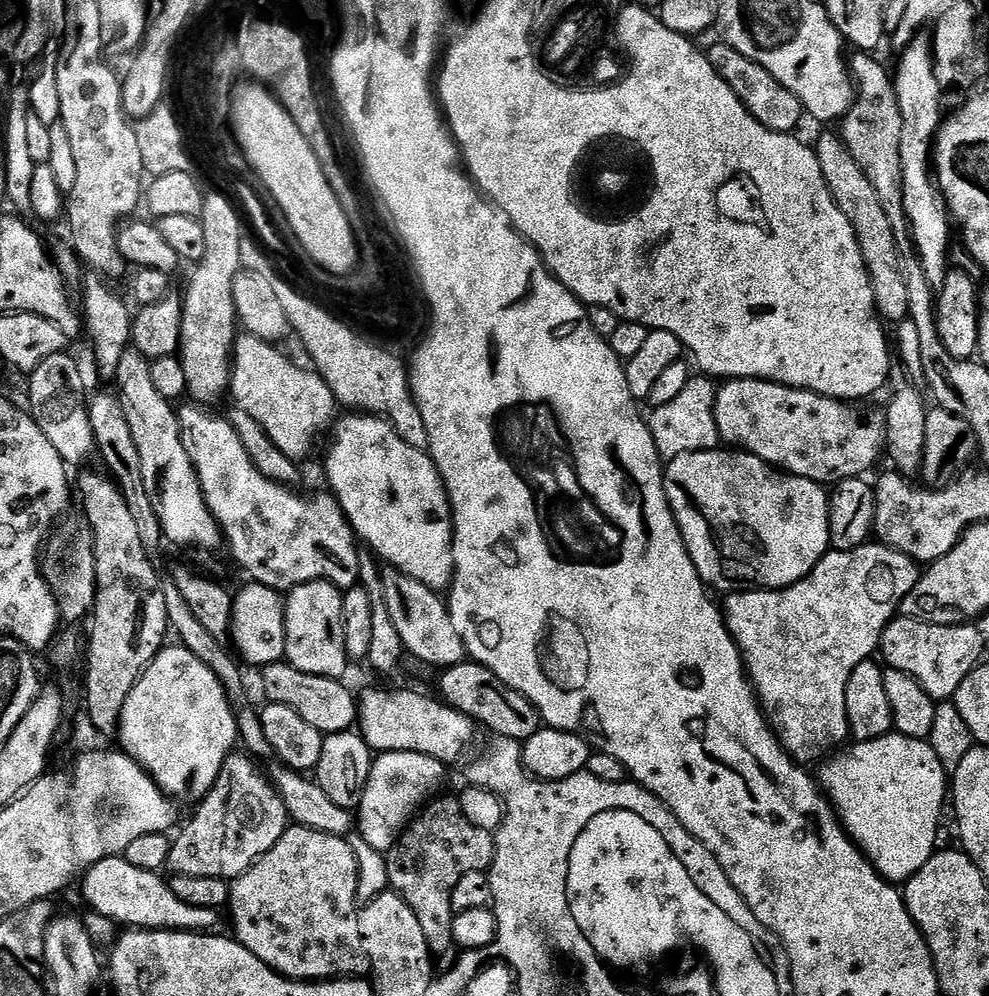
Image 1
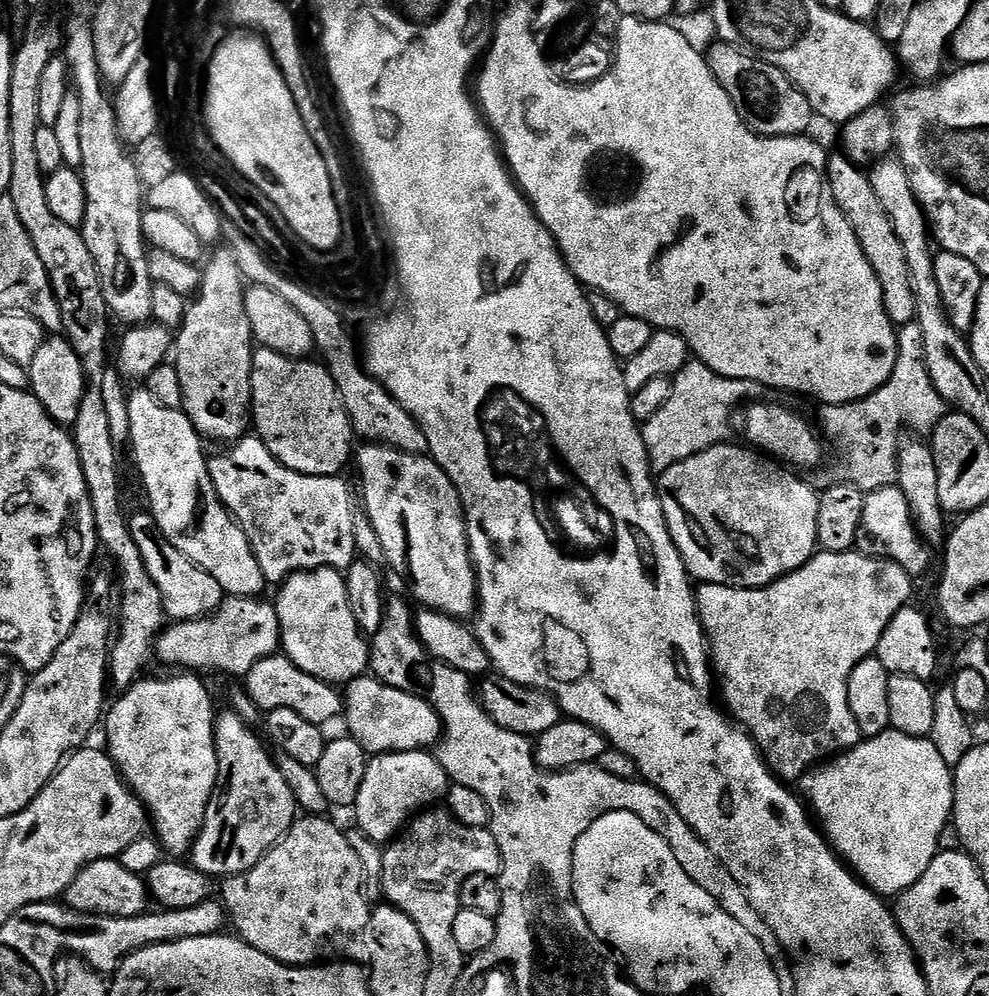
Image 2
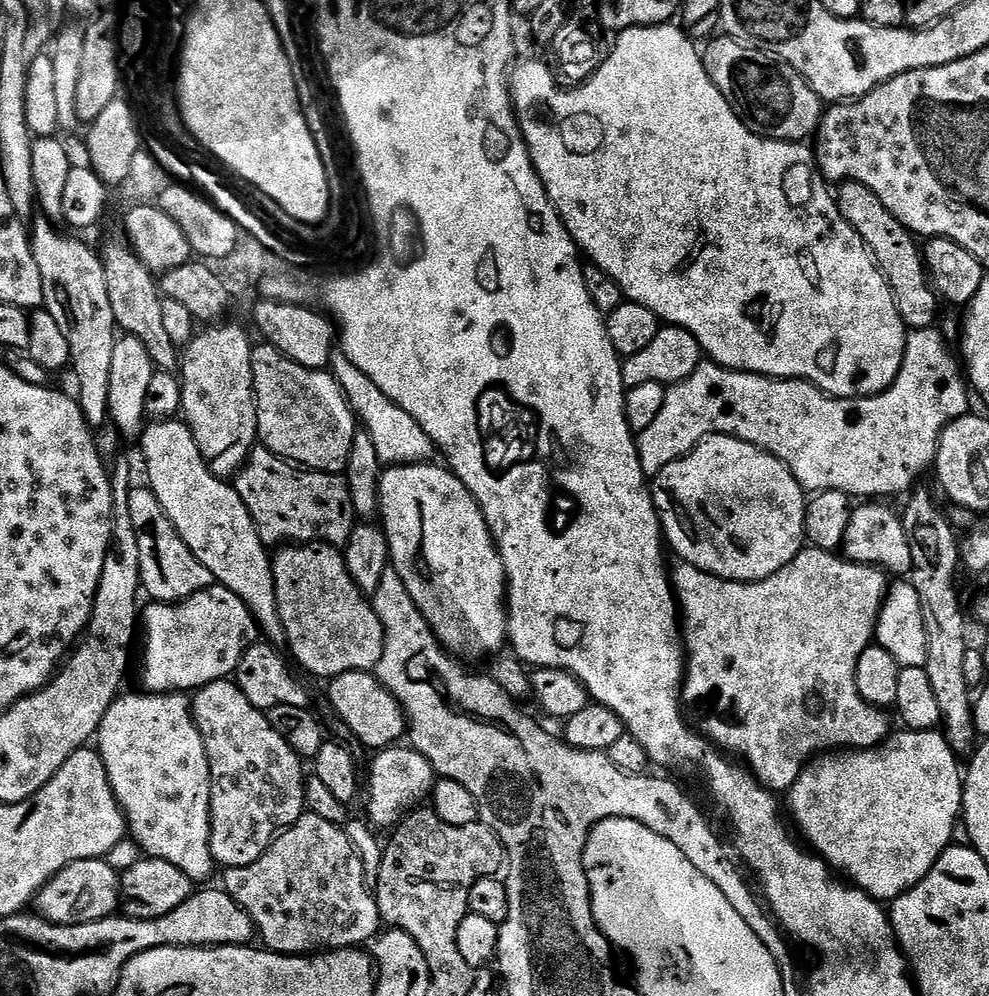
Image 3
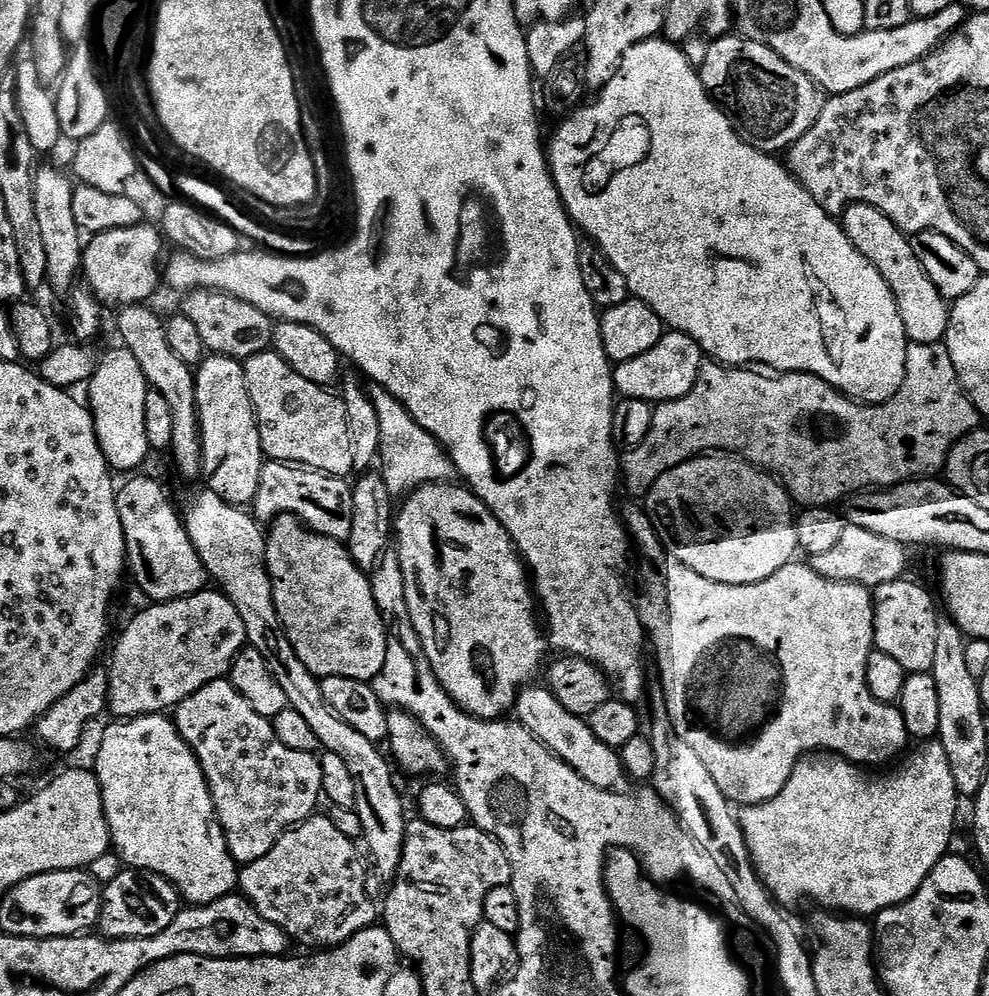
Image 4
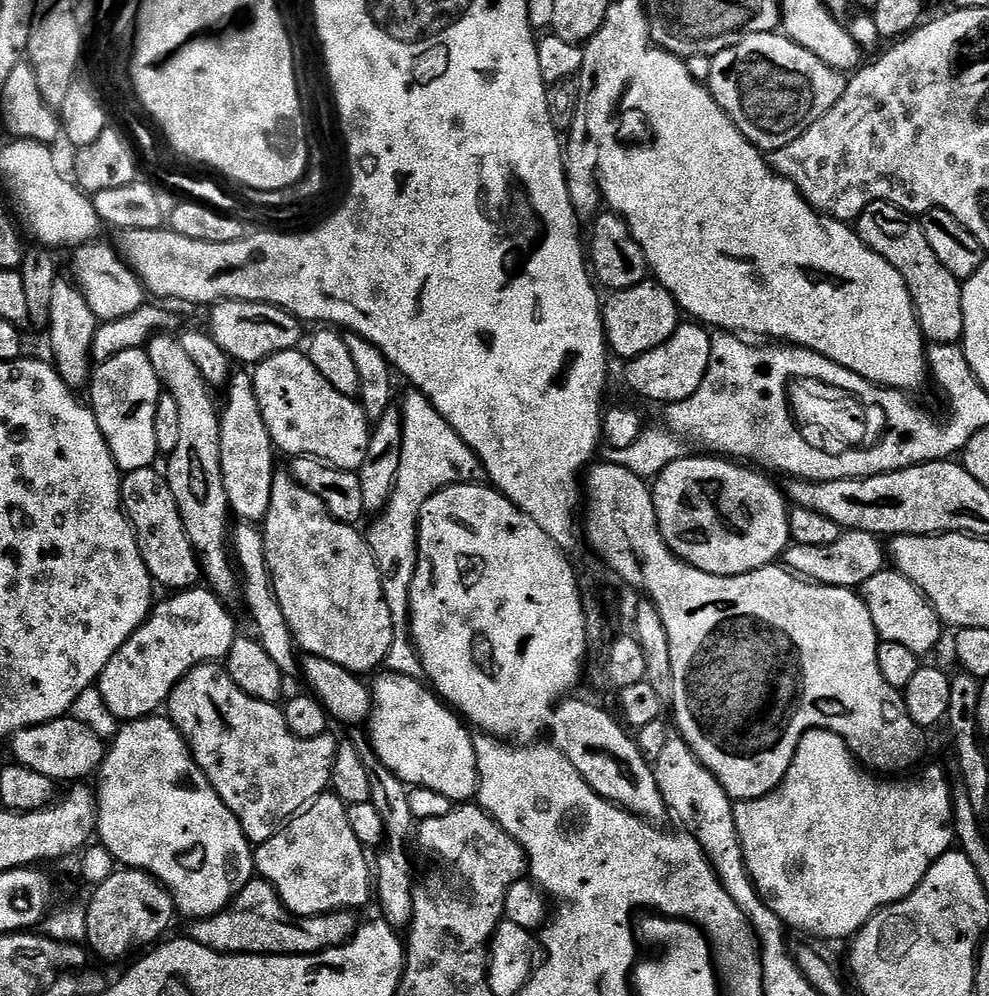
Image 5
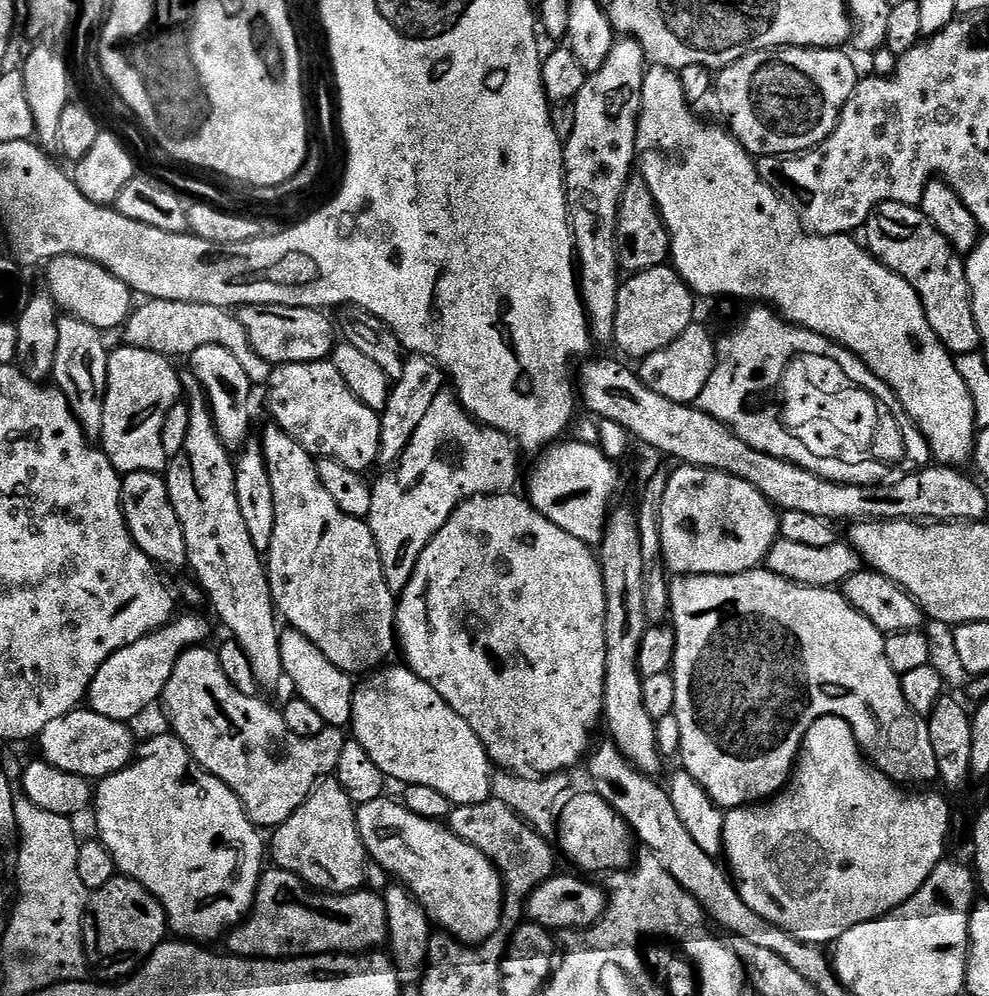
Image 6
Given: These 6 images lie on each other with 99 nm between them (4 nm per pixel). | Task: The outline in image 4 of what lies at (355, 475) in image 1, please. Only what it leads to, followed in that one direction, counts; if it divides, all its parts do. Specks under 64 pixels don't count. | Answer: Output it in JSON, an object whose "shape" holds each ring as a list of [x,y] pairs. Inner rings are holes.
{"shape":[[[433,482],[431,484],[422,484],[418,488],[412,489],[411,492],[407,493],[406,499],[408,500],[405,502],[404,505],[399,505],[398,511],[395,513],[394,516],[394,528],[395,531],[398,533],[398,540],[400,536],[400,548],[398,547],[398,555],[400,558],[400,565],[402,566],[402,574],[404,575],[404,581],[406,582],[406,602],[410,606],[410,618],[414,622],[414,626],[418,630],[418,634],[422,638],[422,646],[426,650],[426,654],[428,655],[428,660],[432,664],[432,669],[435,670],[436,676],[440,679],[441,684],[444,685],[444,689],[452,695],[453,700],[456,701],[457,704],[463,706],[467,711],[471,712],[472,715],[478,716],[481,718],[496,718],[499,717],[501,714],[507,713],[504,712],[507,708],[511,709],[513,705],[516,703],[516,694],[520,691],[522,685],[525,682],[531,681],[533,679],[532,676],[535,674],[536,671],[541,668],[542,665],[545,663],[544,660],[544,651],[547,650],[548,644],[544,641],[544,636],[540,633],[540,624],[536,621],[536,612],[538,616],[538,600],[537,597],[534,595],[534,588],[533,585],[530,583],[530,572],[529,569],[526,567],[525,561],[522,559],[520,552],[516,549],[516,543],[512,540],[512,535],[504,528],[504,524],[500,521],[499,517],[495,515],[495,513],[491,512],[486,505],[484,505],[484,500],[482,497],[477,496],[475,492],[472,491],[471,487],[463,486],[464,488],[459,488],[458,485],[452,484],[453,482]]]}

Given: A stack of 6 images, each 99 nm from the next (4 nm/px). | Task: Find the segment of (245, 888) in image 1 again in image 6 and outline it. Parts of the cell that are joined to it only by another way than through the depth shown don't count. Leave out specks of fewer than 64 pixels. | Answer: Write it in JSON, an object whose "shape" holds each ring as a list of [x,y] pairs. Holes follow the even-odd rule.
{"shape":[[[336,779],[321,780],[306,802],[271,833],[271,863],[294,874],[317,892],[357,891],[365,883],[366,853],[356,825],[356,809],[357,805]]]}

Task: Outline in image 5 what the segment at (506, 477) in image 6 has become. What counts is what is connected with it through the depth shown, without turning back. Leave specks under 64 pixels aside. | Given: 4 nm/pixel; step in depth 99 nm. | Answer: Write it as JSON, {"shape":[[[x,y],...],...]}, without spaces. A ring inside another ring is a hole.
{"shape":[[[409,391],[402,403],[402,462],[396,475],[396,489],[384,511],[375,517],[372,529],[366,532],[366,539],[374,558],[378,562],[378,574],[382,578],[382,594],[392,615],[392,645],[383,667],[398,675],[419,677],[420,656],[416,646],[409,639],[410,632],[410,586],[414,582],[416,569],[416,543],[420,529],[420,511],[433,494],[455,484],[470,484],[481,475],[480,459],[462,442],[462,438],[434,410],[428,398],[418,391]]]}

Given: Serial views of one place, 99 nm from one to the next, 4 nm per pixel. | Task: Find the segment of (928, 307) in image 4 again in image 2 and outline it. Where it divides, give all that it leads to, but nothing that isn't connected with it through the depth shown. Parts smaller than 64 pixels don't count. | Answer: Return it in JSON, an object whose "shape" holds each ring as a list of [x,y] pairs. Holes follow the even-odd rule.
{"shape":[[[832,154],[828,158],[828,185],[834,194],[834,202],[850,222],[874,274],[878,274],[886,314],[897,326],[913,323],[916,318],[916,298],[910,278],[910,266],[906,264],[906,250],[898,234],[894,234],[894,226],[886,210],[882,210],[878,194],[874,194],[871,175],[847,156]]]}

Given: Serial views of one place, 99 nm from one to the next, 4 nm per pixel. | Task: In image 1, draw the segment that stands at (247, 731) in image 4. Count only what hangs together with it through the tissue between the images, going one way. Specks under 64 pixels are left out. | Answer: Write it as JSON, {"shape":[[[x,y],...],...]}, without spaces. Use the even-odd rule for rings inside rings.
{"shape":[[[243,755],[226,758],[218,782],[214,782],[204,799],[195,805],[196,813],[189,818],[188,825],[175,833],[168,859],[168,868],[175,875],[222,878],[231,882],[261,860],[289,828],[290,817],[284,799],[271,779],[260,773],[256,765],[259,763],[251,755]]]}

